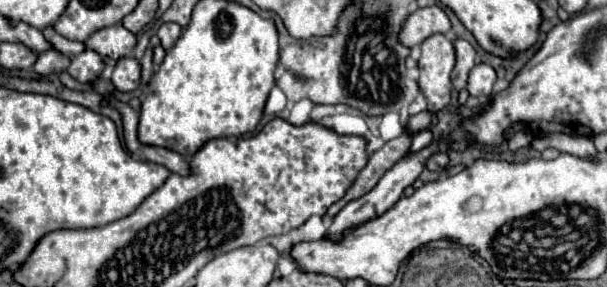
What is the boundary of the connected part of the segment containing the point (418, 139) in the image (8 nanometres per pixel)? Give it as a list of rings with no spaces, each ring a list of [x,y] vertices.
[[[419,131],[419,133],[413,135],[413,141],[411,141],[411,147],[409,147],[407,153],[417,153],[417,151],[421,151],[423,147],[427,147],[431,143],[433,143],[433,135],[429,131]]]

